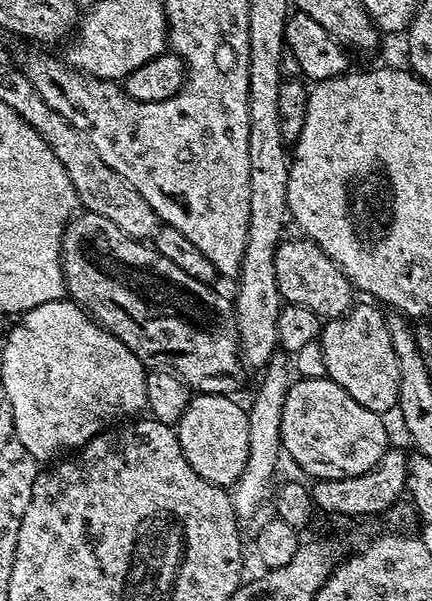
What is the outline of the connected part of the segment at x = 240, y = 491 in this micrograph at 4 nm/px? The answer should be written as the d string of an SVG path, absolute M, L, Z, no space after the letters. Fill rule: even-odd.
M276 351L264 366L262 375L263 379L259 385L259 389L255 393L253 405L248 408L249 423L249 458L245 463L245 470L241 473L235 483L232 485L230 494L233 503L235 517L240 522L247 523L251 520L260 509L263 501L268 500L269 489L267 487L273 479L275 469L279 463L279 457L282 456L282 441L280 439L281 427L281 411L284 409L285 395L291 382L291 363L288 354L282 351Z

